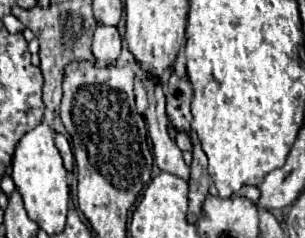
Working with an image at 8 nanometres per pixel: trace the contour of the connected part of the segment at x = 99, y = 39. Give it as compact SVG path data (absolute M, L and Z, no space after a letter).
M98 24L94 32L94 42L92 42L92 52L100 64L112 64L120 56L120 34L118 28L112 26L102 26Z

